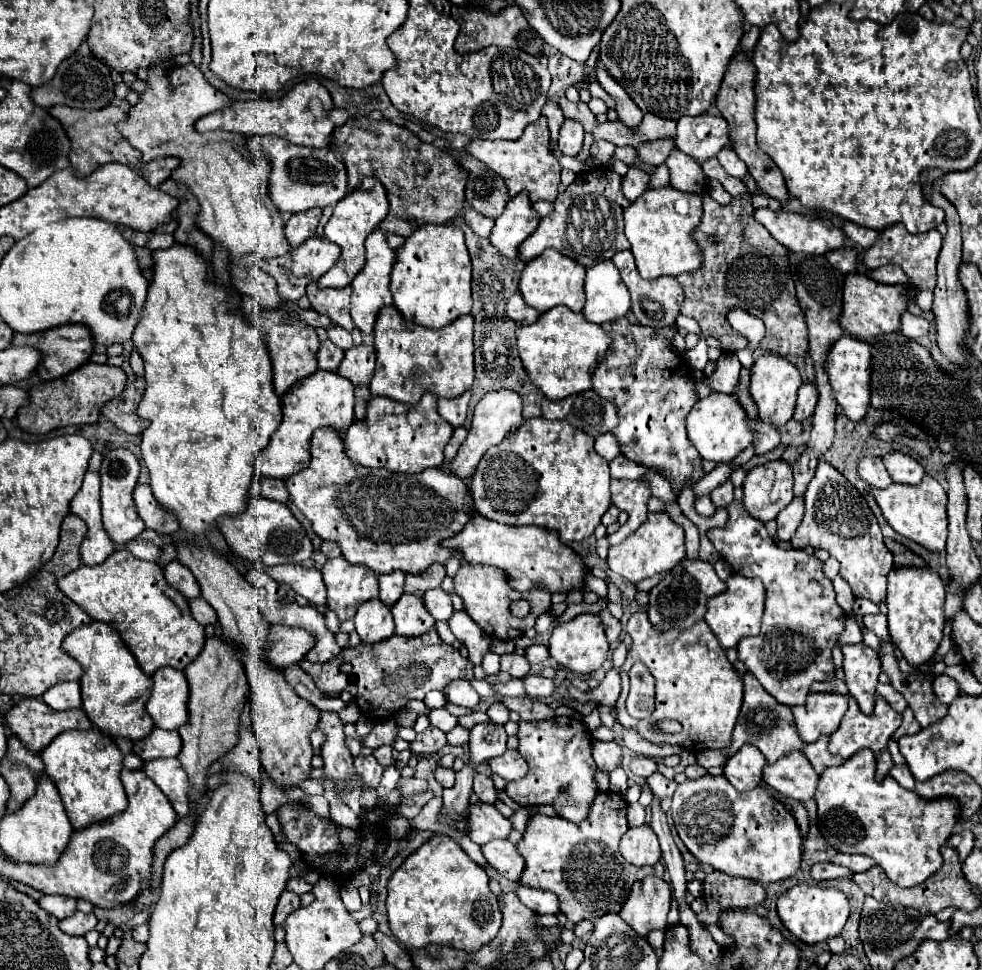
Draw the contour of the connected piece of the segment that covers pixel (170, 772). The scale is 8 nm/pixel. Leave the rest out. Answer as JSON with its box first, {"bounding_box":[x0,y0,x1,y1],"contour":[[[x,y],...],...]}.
{"bounding_box":[144,757,188,803],"contour":[[[176,757],[150,759],[144,763],[144,771],[172,803],[188,803],[188,777]]]}

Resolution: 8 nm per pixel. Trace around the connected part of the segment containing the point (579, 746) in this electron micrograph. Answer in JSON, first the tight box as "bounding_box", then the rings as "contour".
{"bounding_box":[506,717,598,823],"contour":[[[576,717],[522,721],[518,739],[518,751],[528,763],[528,773],[518,781],[506,783],[508,797],[520,805],[552,805],[560,817],[572,823],[584,821],[598,793],[594,781],[596,763],[592,759],[592,735],[588,727]]]}

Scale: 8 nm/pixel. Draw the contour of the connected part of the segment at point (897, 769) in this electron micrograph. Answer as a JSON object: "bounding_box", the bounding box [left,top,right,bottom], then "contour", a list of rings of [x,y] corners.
{"bounding_box":[890,765,914,789],"contour":[[[894,765],[892,769],[890,769],[890,777],[894,777],[904,789],[914,789],[914,777],[910,775],[910,769],[906,767],[906,765]]]}

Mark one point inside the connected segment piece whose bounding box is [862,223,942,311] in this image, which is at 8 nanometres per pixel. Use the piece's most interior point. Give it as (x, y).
(916, 254)

